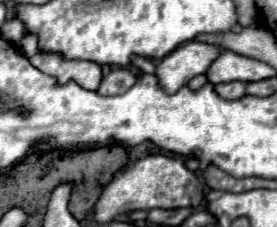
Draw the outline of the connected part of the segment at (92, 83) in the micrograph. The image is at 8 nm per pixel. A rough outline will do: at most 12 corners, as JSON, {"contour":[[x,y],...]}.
{"contour":[[35,54],[29,62],[59,84],[69,80],[97,90],[101,66]]}

